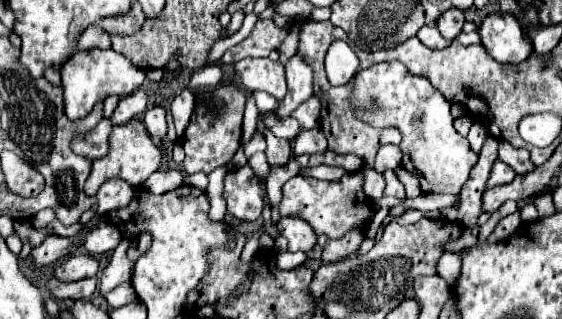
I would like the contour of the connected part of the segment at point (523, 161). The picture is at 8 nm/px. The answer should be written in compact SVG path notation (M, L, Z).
M499 142L499 160L507 162L517 174L527 174L535 168L531 156L525 148L515 148L509 142Z

